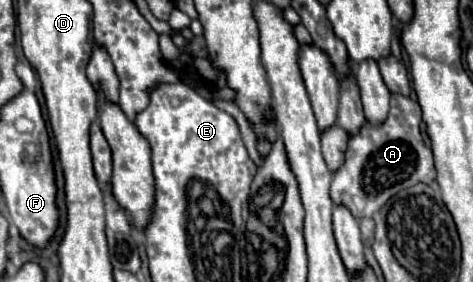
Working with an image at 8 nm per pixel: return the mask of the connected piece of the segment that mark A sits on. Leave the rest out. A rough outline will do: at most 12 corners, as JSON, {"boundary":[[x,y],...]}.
{"boundary":[[391,94],[349,136],[331,198],[373,216],[435,180],[421,106]]}

